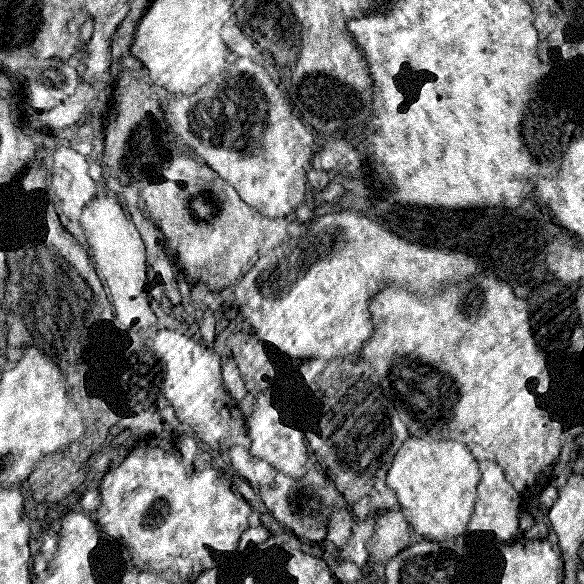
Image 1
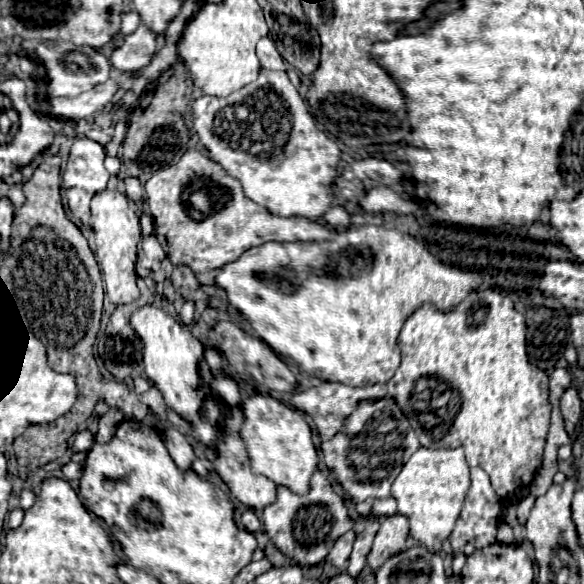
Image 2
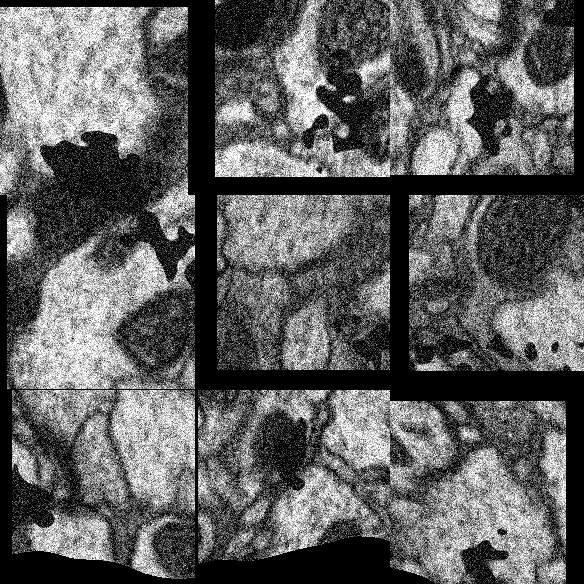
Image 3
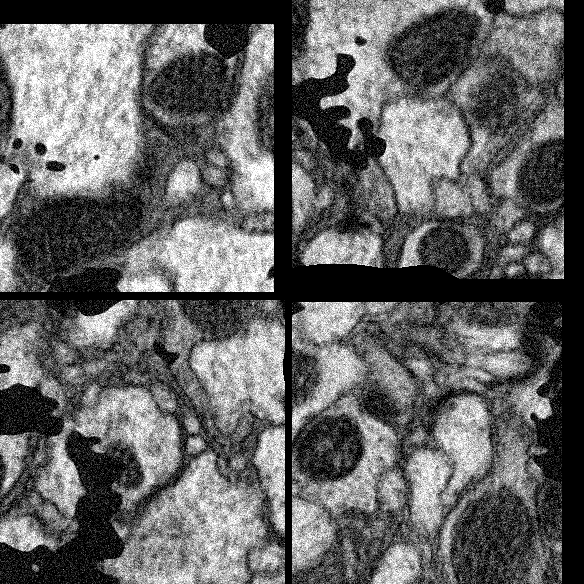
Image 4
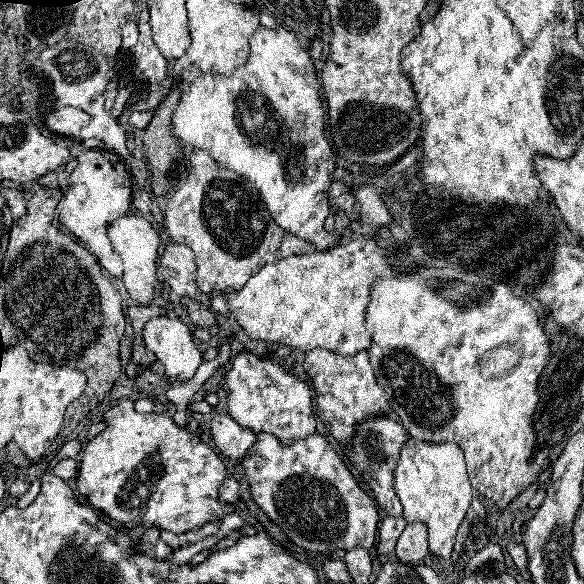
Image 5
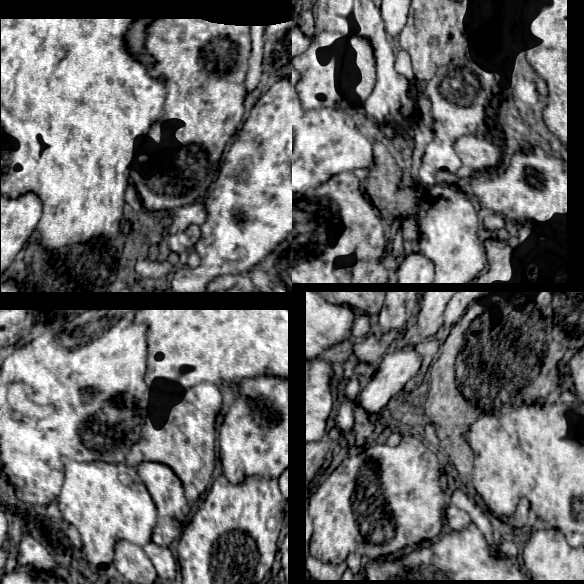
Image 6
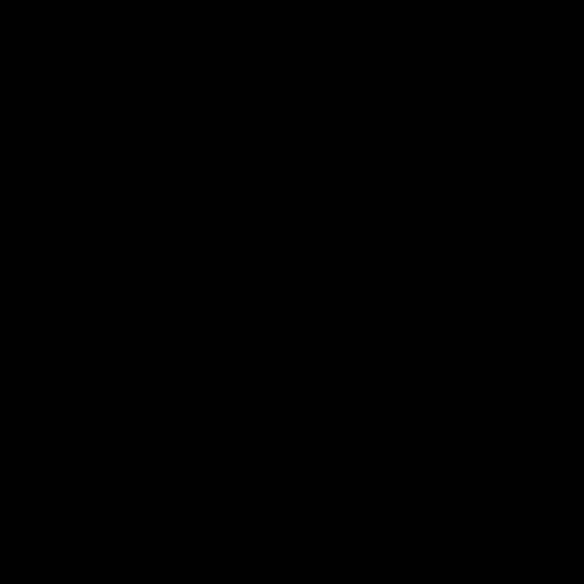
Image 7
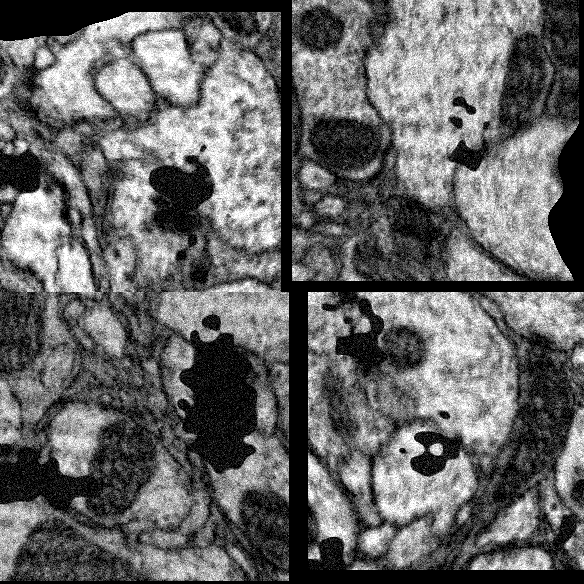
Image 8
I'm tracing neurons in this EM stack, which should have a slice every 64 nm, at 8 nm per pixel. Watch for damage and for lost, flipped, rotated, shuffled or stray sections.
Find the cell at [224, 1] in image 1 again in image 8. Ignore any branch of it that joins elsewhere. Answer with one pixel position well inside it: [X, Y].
[161, 54]

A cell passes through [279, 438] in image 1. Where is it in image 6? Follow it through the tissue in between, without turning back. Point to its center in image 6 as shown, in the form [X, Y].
[271, 429]

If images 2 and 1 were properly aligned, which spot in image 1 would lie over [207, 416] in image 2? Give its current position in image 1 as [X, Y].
[220, 419]

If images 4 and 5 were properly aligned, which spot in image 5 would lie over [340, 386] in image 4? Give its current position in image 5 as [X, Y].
[208, 139]

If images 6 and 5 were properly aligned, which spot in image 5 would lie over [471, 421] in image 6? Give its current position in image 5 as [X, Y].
[72, 375]

